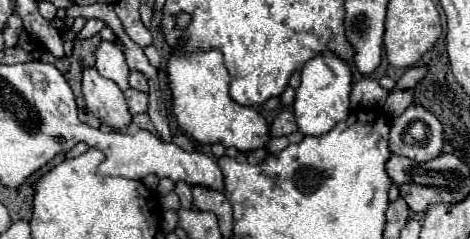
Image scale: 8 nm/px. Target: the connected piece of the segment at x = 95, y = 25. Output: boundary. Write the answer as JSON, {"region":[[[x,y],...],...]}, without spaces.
{"region":[[[89,19],[77,37],[83,37],[83,39],[93,37],[93,35],[97,35],[103,27],[105,27],[105,23],[103,23],[103,21],[99,21],[99,19]]]}

